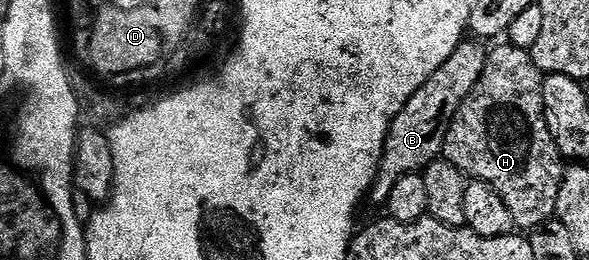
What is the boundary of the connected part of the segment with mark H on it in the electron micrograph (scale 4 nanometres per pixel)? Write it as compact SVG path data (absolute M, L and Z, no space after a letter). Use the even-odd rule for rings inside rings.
M511 45L503 46L488 51L486 69L482 69L478 85L474 85L466 101L462 101L446 133L442 155L459 171L463 171L465 176L490 184L500 194L502 201L506 201L506 209L510 209L510 217L514 217L517 228L535 229L556 214L558 189L562 185L566 163L548 128L548 117L544 113L544 72L536 68L529 52Z

